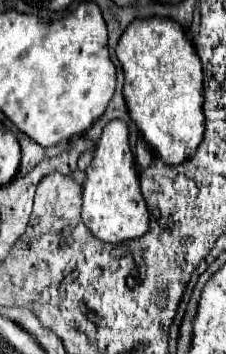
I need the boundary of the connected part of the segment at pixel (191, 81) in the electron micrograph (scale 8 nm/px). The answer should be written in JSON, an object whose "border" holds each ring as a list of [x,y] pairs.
{"border":[[[164,17],[136,19],[128,25],[116,45],[116,57],[124,69],[124,99],[144,141],[170,165],[194,157],[202,141],[204,117],[204,71],[180,23]]]}

